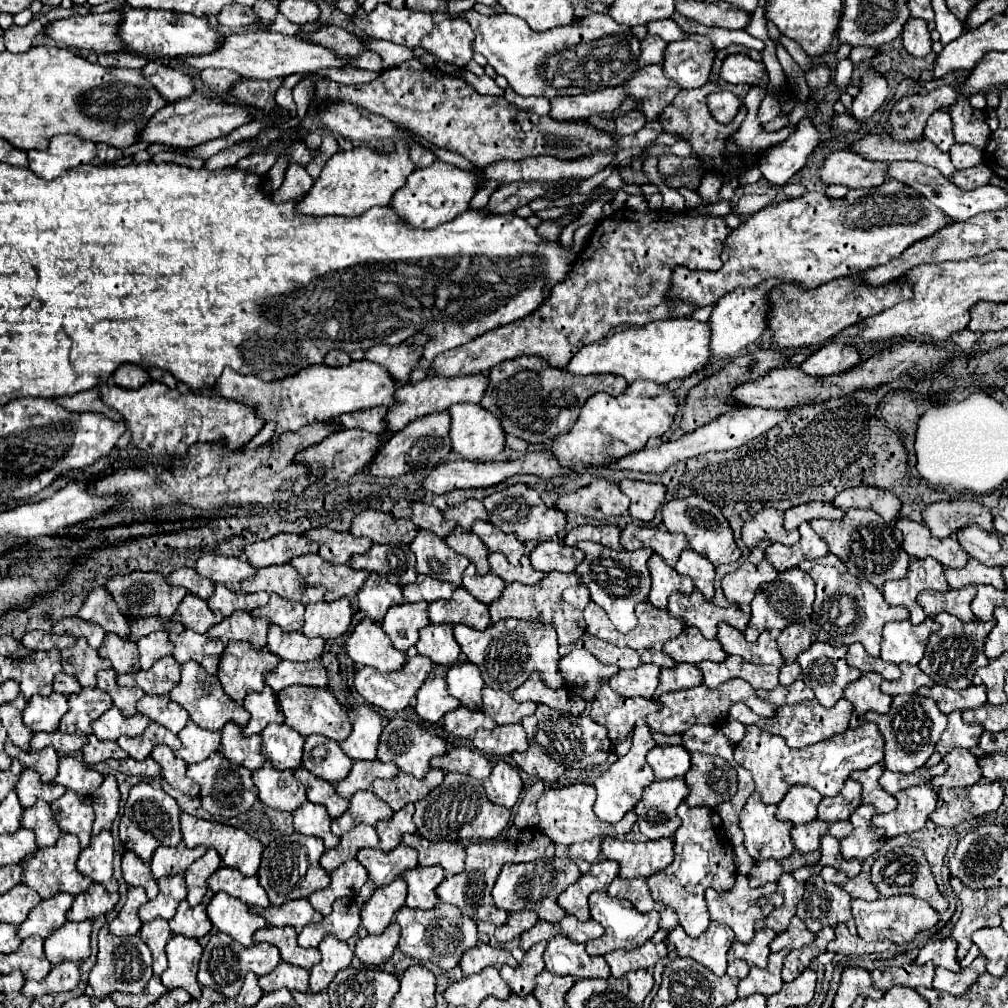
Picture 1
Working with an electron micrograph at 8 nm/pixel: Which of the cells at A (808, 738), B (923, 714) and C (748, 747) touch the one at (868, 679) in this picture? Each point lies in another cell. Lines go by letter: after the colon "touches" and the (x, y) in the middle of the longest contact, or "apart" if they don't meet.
A: touches (852, 708)
B: touches (877, 711)
C: touches (856, 727)

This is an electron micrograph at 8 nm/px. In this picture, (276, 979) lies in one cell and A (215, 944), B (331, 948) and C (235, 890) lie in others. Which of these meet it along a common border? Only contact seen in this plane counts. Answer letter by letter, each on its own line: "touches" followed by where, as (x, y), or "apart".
A: touches (271, 970)
B: touches (308, 980)
C: apart

